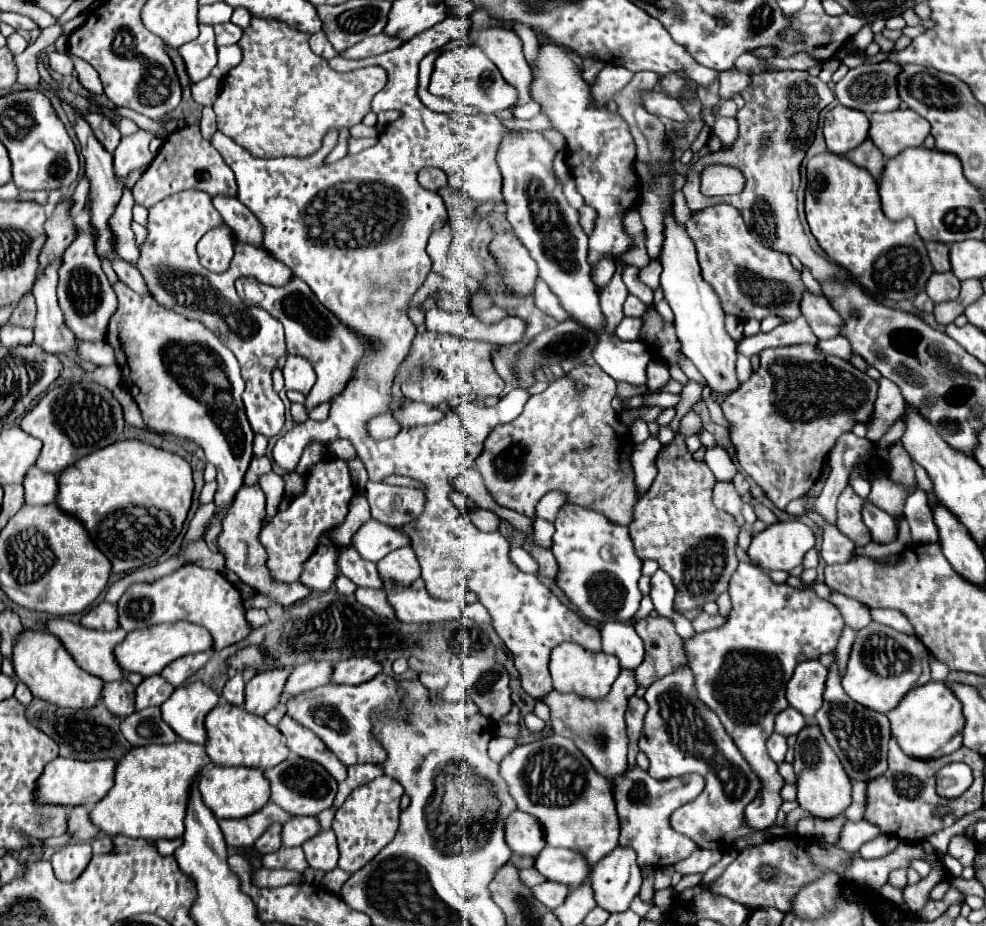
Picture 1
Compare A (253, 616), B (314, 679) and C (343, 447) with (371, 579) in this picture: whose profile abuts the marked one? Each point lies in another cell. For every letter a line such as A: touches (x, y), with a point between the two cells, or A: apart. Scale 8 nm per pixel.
A: apart
B: apart
C: apart

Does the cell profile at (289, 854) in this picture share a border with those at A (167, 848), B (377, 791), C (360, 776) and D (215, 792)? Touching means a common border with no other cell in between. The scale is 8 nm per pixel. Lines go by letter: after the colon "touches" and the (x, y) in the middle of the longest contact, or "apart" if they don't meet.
A: apart
B: apart
C: apart
D: apart

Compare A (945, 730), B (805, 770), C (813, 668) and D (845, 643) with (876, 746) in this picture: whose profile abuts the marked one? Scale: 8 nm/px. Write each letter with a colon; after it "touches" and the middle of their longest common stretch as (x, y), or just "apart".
A: touches (889, 725)
B: touches (833, 750)
C: touches (822, 696)
D: touches (837, 668)

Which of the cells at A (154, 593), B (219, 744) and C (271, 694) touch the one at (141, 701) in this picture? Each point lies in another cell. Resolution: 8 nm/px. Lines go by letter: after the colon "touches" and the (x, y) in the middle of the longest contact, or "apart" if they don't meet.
A: apart
B: apart
C: apart

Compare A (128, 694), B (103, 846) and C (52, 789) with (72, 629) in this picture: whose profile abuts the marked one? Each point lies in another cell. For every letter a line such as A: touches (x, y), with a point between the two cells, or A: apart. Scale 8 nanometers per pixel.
A: touches (114, 680)
B: apart
C: apart

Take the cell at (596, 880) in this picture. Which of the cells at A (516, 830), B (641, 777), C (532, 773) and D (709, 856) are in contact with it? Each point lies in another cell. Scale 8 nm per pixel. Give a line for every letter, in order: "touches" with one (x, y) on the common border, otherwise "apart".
A: apart
B: touches (635, 858)
C: touches (604, 856)
D: apart

